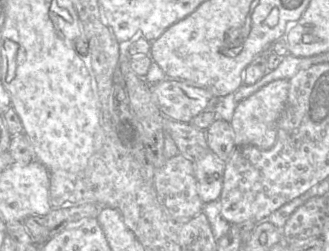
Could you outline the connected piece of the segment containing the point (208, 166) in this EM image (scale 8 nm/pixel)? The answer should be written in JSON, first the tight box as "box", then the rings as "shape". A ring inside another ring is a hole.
{"box":[194,152,225,204],"shape":[[[213,152],[194,160],[194,173],[197,180],[197,190],[204,204],[220,199],[223,186],[225,162]]]}

